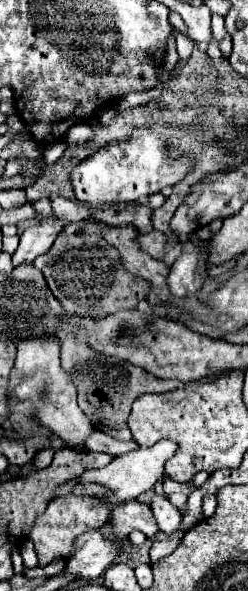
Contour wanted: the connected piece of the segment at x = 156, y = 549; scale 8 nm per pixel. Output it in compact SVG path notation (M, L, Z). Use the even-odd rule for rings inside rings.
M185 530L179 532L179 534L175 534L175 538L171 538L171 540L167 540L167 542L157 542L157 544L153 544L151 550L149 550L149 558L151 558L149 562L151 562L151 564L157 564L161 558L169 556L169 554L177 548L177 542L181 542L183 536L185 536Z

